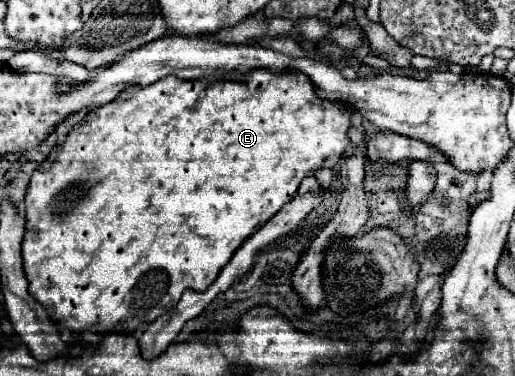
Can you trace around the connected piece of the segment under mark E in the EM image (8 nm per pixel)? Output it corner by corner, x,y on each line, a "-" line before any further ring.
253,70
253,74
247,74
245,82
215,82
215,84
207,84
207,82
181,82
179,78
161,78
157,80
153,86
133,86
133,90
125,90
125,94
119,94
119,98
115,98
113,102
99,106
95,110
91,110
85,120
77,126
73,126
73,130
67,134
65,142
61,146
57,146
47,158
45,162
33,172
31,176
31,184
29,190
25,194
25,216
27,216
27,226
25,226
25,240
23,240
23,248
21,248
21,256
23,256
23,270
25,270
25,278
29,282
29,294
33,294
33,298
37,298
37,302
47,310
49,318
55,322
65,322
65,320
75,320
75,334
83,334
83,332
93,332
93,334
109,334
113,330
117,330
117,334
133,334
137,330
139,324
151,324
153,320
157,320
161,314
167,314
169,310
173,310
173,306
177,306
183,290
191,288
195,292
203,292
207,290
207,286
217,278
219,270
231,260
231,256
235,254
235,250
259,228
263,226
267,220
271,220
283,206
285,202
291,202
293,196
297,194
297,188
301,184
301,180
309,174
313,174
319,168
333,168
339,164
341,156
345,154
345,150
349,148
349,138
347,138
347,130
351,126
351,110
345,104
339,102
329,102
329,100
321,100
315,96
313,84
309,82
309,78
305,74
293,74
293,72
283,72
283,74
275,74
269,70

